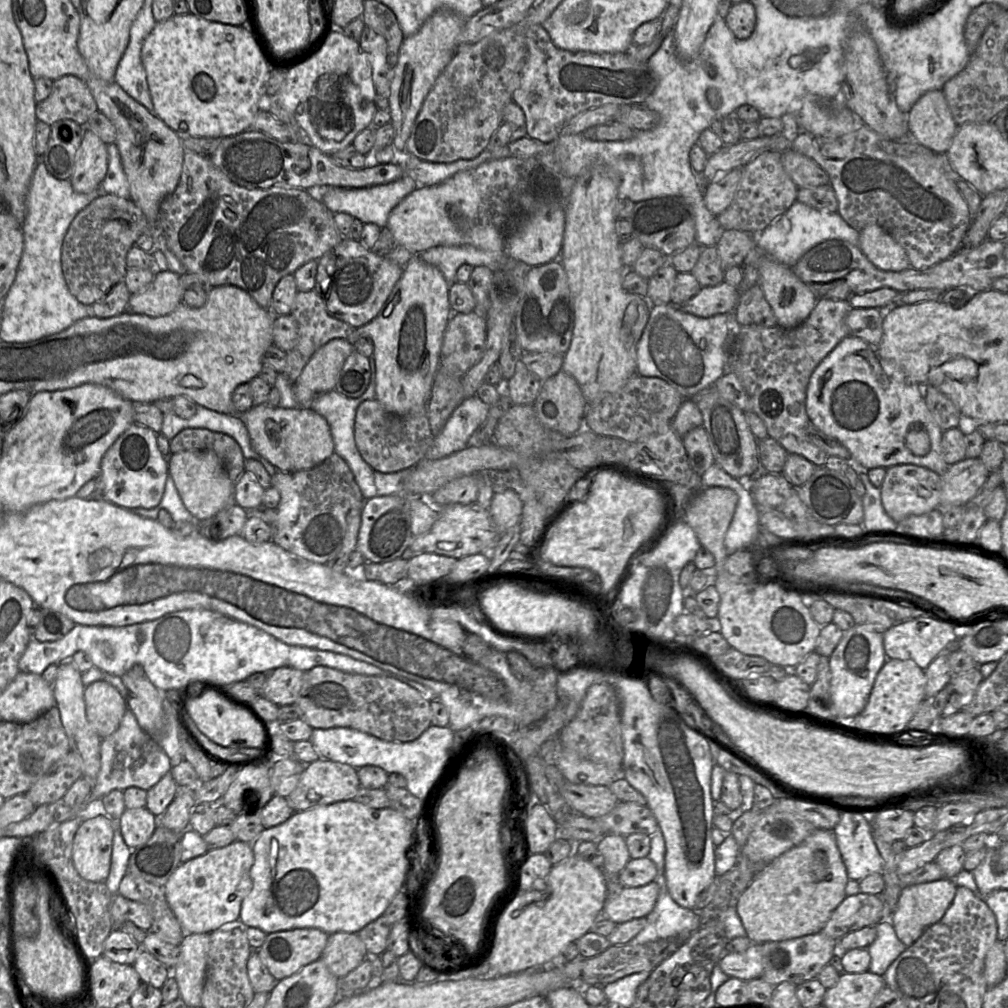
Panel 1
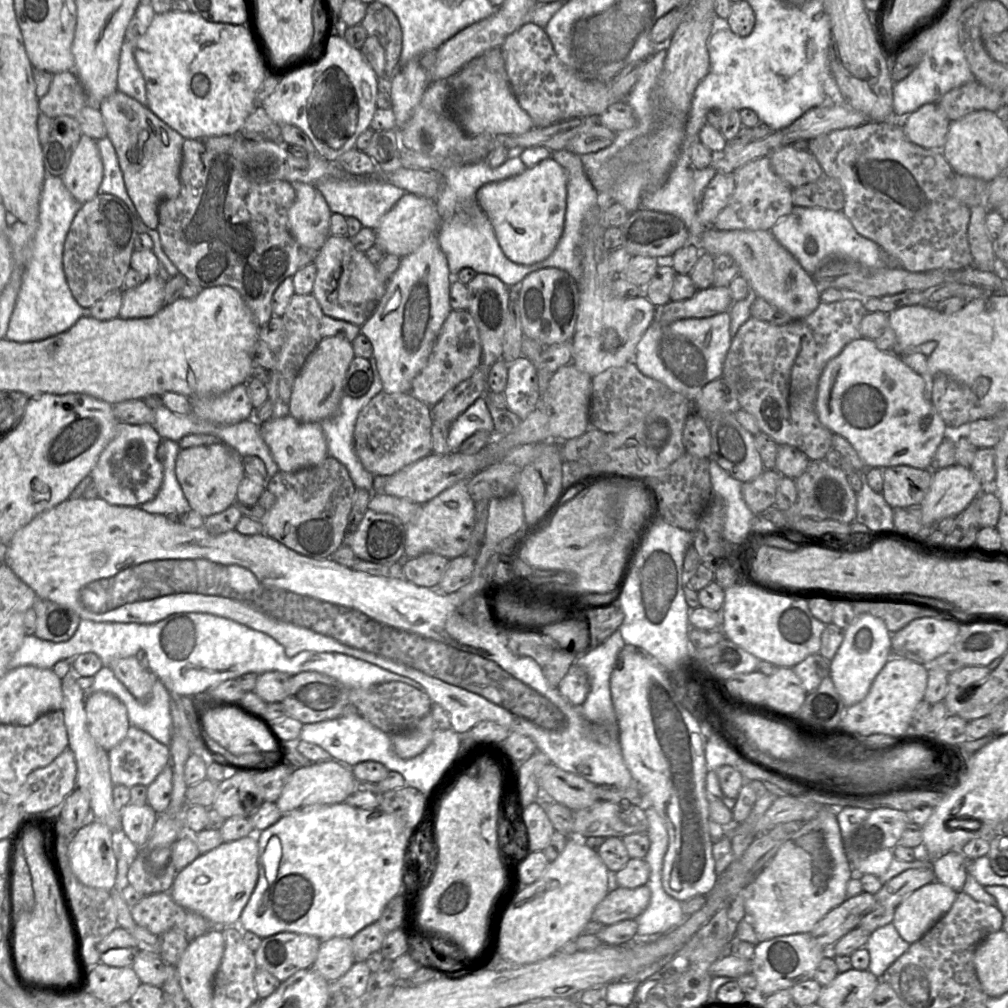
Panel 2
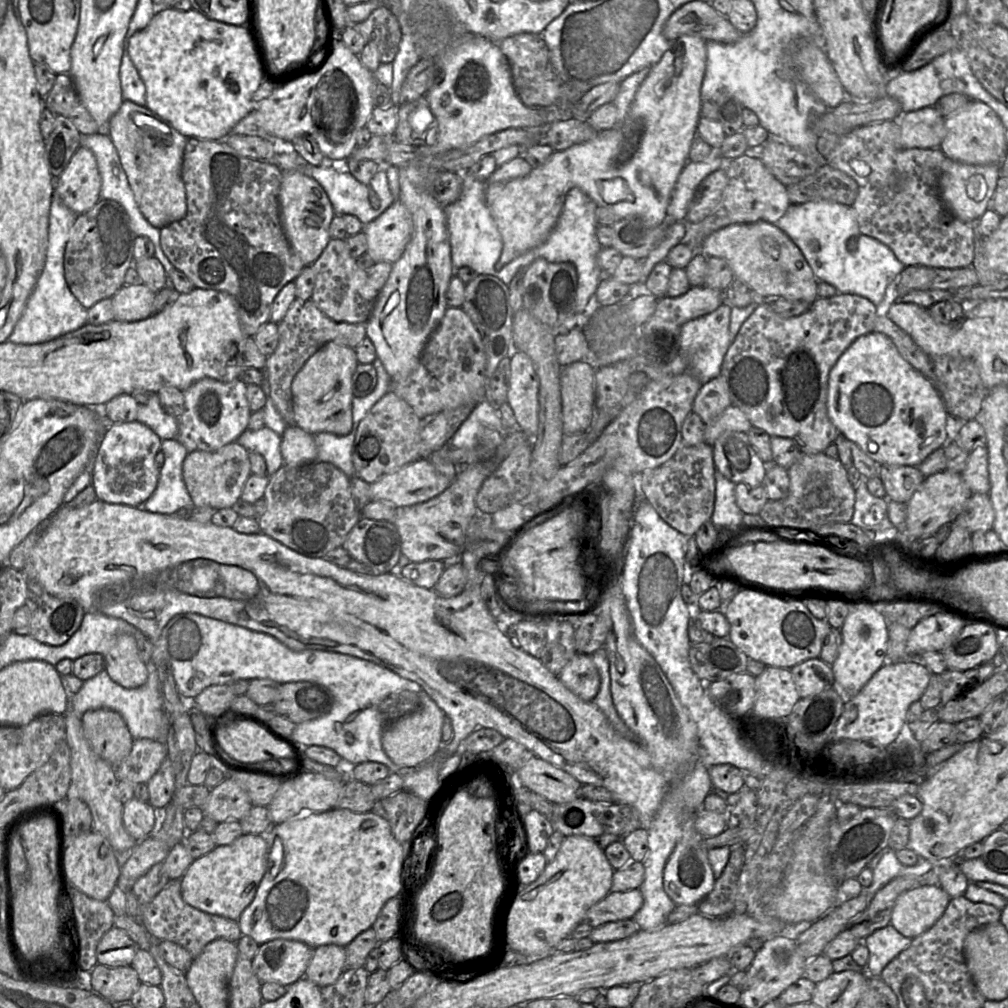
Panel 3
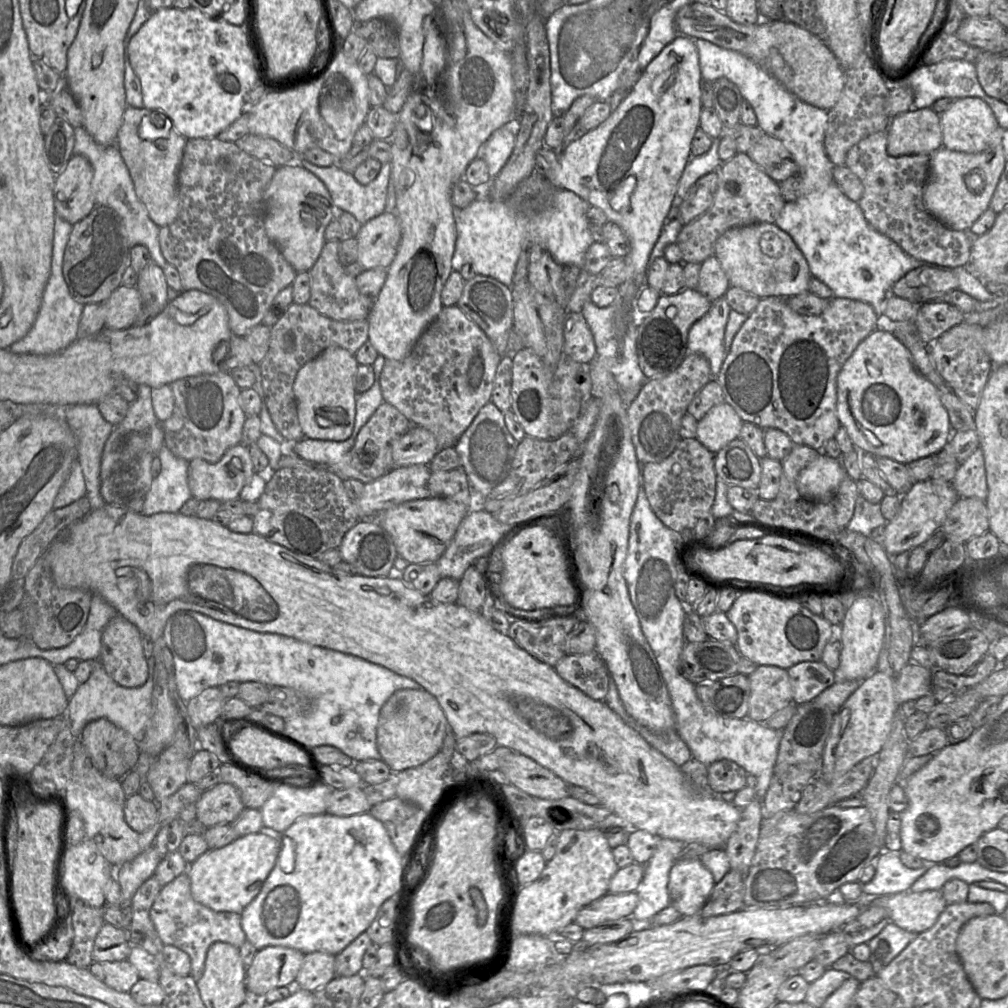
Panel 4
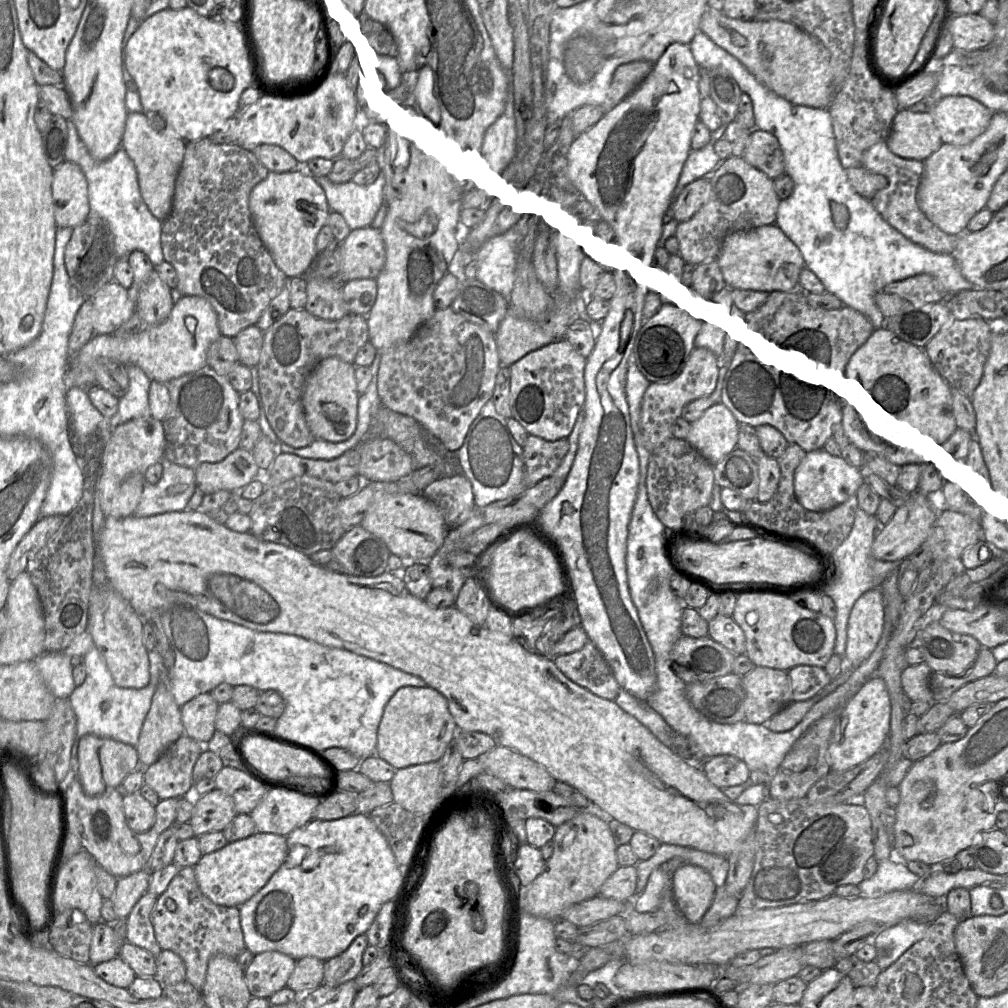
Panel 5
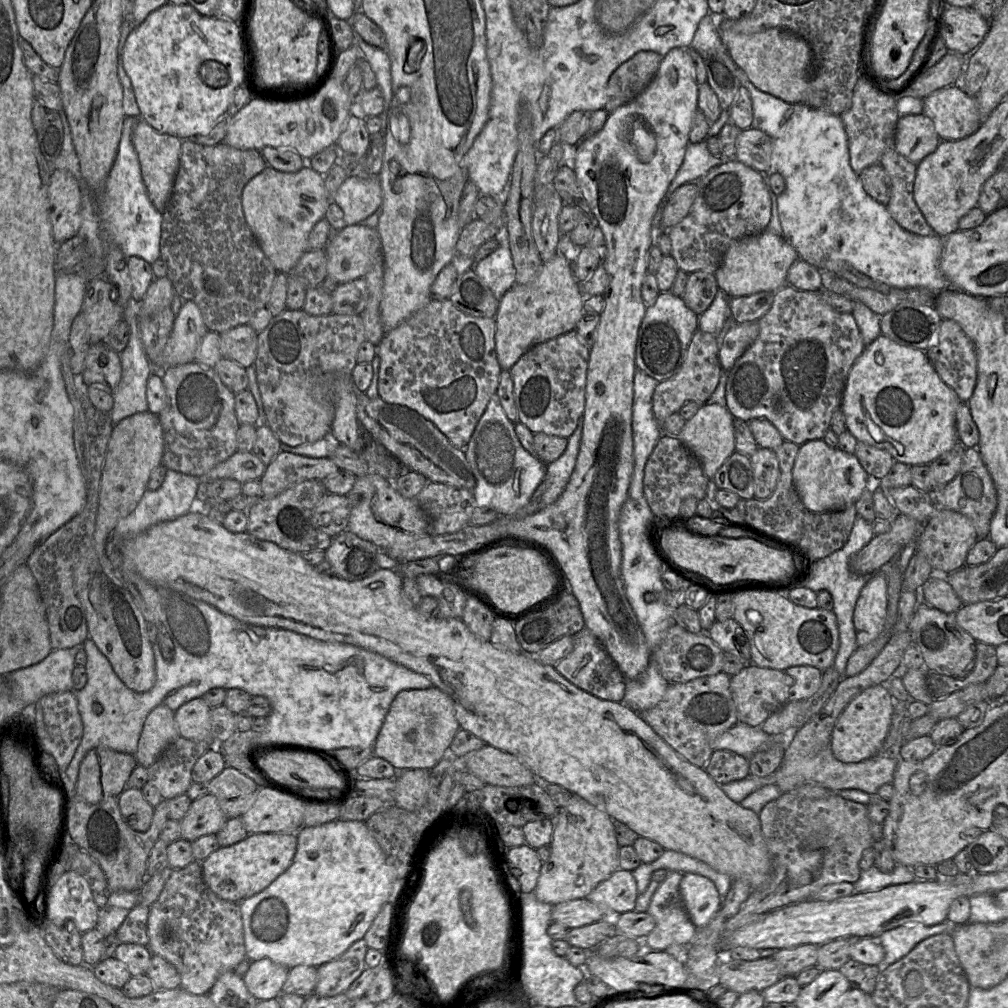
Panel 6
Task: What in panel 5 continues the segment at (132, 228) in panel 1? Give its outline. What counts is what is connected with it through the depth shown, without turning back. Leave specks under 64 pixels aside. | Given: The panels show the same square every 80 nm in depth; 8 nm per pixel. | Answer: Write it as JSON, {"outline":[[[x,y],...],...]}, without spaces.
{"outline":[[[88,217],[83,224],[73,228],[72,237],[65,251],[65,267],[72,285],[86,299],[92,299],[103,286],[114,281],[114,268],[119,258],[112,233],[99,218]]]}

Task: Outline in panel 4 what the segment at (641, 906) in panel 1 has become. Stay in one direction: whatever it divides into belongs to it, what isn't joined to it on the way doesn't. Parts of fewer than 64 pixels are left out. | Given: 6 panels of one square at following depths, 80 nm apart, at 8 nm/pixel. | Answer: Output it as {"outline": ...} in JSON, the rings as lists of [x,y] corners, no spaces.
{"outline":[[[636,891],[619,894],[607,893],[582,908],[574,922],[586,930],[606,921],[630,918],[638,901],[639,897]]]}

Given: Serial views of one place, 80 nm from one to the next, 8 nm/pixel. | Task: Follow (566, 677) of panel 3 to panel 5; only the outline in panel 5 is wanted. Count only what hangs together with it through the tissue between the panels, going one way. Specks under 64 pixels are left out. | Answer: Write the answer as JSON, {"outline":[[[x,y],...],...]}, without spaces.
{"outline":[[[591,641],[576,652],[554,657],[553,661],[569,680],[600,698],[614,701],[621,690],[610,666]]]}

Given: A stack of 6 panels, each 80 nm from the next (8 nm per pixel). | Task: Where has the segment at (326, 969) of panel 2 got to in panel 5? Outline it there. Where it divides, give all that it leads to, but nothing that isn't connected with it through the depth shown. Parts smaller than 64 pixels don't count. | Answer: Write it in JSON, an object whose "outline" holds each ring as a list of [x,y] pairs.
{"outline":[[[312,956],[297,960],[287,987],[295,991],[299,997],[312,992],[324,981],[324,964],[325,961]]]}

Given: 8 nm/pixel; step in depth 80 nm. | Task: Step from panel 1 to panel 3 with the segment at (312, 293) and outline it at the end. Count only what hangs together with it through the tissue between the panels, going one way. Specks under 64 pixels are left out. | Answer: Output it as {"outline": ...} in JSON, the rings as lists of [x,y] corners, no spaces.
{"outline":[[[296,298],[286,315],[278,323],[279,341],[275,351],[267,357],[265,368],[272,401],[287,425],[294,425],[291,384],[305,362],[324,344],[336,341],[355,349],[366,337],[366,323],[335,322],[323,314],[311,299]]]}

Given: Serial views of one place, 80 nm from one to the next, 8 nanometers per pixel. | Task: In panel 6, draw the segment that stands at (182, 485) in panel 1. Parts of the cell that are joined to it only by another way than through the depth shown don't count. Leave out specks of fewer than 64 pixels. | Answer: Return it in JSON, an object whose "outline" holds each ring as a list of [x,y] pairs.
{"outline":[[[236,451],[230,458],[211,469],[204,479],[212,482],[221,478],[230,478],[244,484],[249,480],[260,479],[266,465],[253,452]]]}

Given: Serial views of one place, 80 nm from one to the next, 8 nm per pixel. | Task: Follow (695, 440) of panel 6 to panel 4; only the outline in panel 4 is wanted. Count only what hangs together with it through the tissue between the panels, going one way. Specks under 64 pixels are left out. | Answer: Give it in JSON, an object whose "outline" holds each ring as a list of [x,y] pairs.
{"outline":[[[723,402],[713,406],[698,421],[696,439],[713,454],[739,437],[742,419],[733,407]]]}

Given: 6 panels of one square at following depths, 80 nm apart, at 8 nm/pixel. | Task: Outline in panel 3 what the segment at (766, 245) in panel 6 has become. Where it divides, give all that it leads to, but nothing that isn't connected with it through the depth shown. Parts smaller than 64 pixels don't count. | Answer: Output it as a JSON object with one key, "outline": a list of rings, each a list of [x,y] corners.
{"outline":[[[758,221],[723,227],[704,240],[701,253],[726,260],[734,277],[745,283],[756,297],[765,301],[786,298],[812,304],[818,298],[818,279],[801,250],[775,224]]]}

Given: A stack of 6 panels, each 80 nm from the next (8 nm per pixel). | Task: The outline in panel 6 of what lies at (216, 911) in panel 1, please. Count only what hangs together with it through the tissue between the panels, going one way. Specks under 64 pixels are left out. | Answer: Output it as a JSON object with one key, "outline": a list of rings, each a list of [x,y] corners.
{"outline":[[[255,833],[244,840],[226,847],[220,847],[201,862],[204,881],[220,898],[240,903],[269,886],[291,865],[297,850],[297,834]]]}

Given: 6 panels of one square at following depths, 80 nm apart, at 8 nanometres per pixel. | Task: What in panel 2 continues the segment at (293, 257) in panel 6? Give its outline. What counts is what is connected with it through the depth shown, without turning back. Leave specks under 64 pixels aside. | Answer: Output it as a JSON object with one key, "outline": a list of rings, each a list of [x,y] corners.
{"outline":[[[291,184],[296,198],[288,210],[289,230],[303,247],[320,250],[330,235],[332,212],[315,184]]]}

